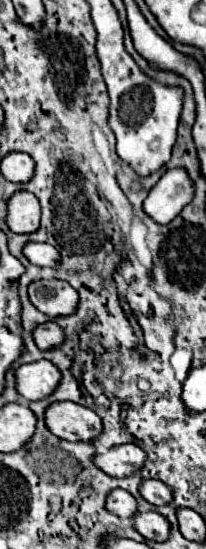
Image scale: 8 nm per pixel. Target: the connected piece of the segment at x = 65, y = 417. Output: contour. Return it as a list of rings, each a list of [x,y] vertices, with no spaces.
[[[70,401],[50,405],[46,427],[66,441],[94,441],[102,435],[102,419],[92,409]]]

